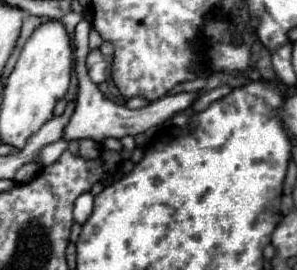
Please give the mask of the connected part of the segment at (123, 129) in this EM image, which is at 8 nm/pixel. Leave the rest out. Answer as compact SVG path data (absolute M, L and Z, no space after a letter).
M83 19L79 21L79 25L75 27L75 75L79 79L79 97L77 97L77 107L75 107L75 113L73 117L69 119L69 125L65 127L63 131L63 137L67 141L73 141L73 139L95 139L97 143L107 139L107 137L115 137L115 139L121 139L125 135L137 135L137 133L145 133L153 127L161 127L165 125L169 119L173 119L175 115L187 111L195 101L197 97L201 95L199 91L195 93L177 93L177 95L165 95L141 109L129 109L127 105L119 105L119 103L113 103L111 99L107 99L95 83L89 81L89 75L87 75L87 69L85 69L85 57L89 53L89 21Z

